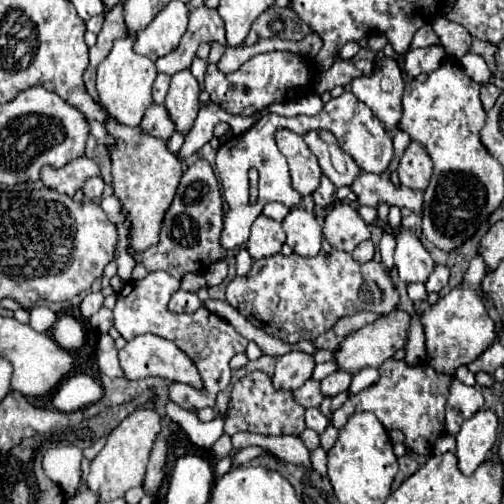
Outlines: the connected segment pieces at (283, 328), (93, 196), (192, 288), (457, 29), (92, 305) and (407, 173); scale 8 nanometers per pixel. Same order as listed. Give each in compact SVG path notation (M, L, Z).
M323 240L321 252L315 258L277 254L255 260L245 278L237 276L227 284L227 302L237 308L253 326L265 330L267 334L285 342L299 342L317 338L339 318L353 316L361 310L371 310L377 314L393 312L399 306L399 292L383 264L375 260L359 264L351 258L351 254L335 250Z
M97 176L97 178L89 178L83 186L83 192L85 192L85 198L87 200L93 200L93 202L99 202L101 200L101 194L105 190L105 184L103 180Z
M189 272L181 278L181 290L187 290L187 292L199 292L201 288L205 288L205 278L203 274L199 272Z
M439 16L439 18L433 20L431 26L433 26L435 34L439 36L441 44L445 46L445 50L447 50L447 54L451 58L459 60L463 54L469 52L471 36L469 36L469 32L465 32L465 28L461 24L451 22L445 16Z
M89 292L89 294L83 298L81 306L79 306L83 318L91 318L91 316L101 308L101 304L103 304L103 294L101 294L101 292Z
M411 142L399 160L397 172L399 172L399 180L403 186L425 190L433 172L433 162L429 154L425 152L425 146Z

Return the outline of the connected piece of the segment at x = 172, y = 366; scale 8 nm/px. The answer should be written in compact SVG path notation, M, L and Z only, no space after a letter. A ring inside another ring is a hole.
M143 334L143 336L129 340L119 350L119 364L121 364L123 376L127 380L141 380L141 378L147 378L147 376L159 376L159 378L167 378L167 380L173 380L173 382L189 384L197 390L203 388L201 374L197 372L197 366L189 360L189 356L185 352L181 352L181 348L177 348L177 344L173 344L171 340L165 340L161 336Z

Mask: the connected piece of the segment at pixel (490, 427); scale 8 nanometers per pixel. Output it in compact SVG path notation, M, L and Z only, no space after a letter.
M479 410L473 418L461 424L457 434L457 458L463 474L473 474L479 464L489 458L497 440L497 416L491 410Z

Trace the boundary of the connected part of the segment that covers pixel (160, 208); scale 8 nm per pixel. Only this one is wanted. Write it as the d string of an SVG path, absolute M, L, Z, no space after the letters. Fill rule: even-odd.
M115 120L105 122L105 128L117 140L117 146L109 148L111 162L113 162L113 190L115 196L121 200L123 210L127 212L127 218L131 222L131 230L129 230L131 248L137 254L141 254L149 246L159 242L161 220L169 204L173 202L173 196L181 180L181 172L183 172L181 162L175 154L167 150L167 140L143 134L141 128L129 128L117 124Z

